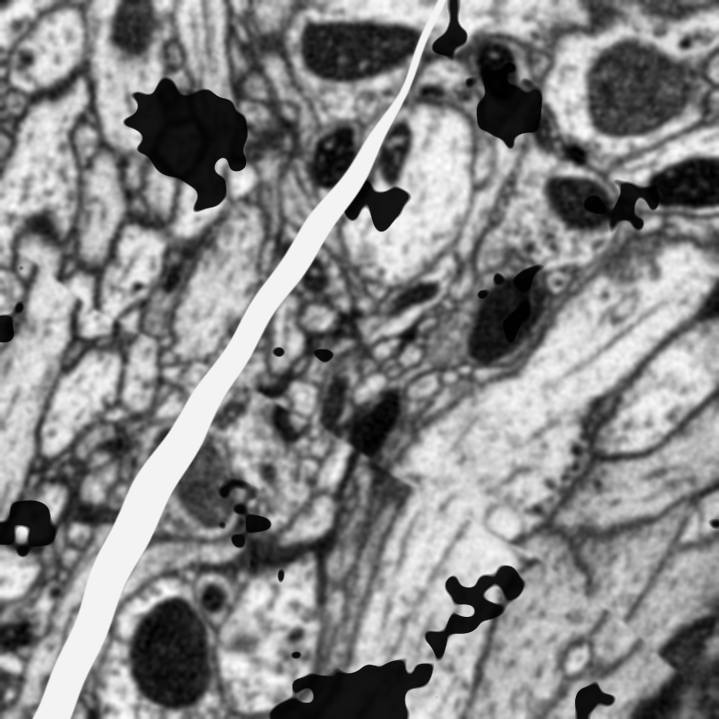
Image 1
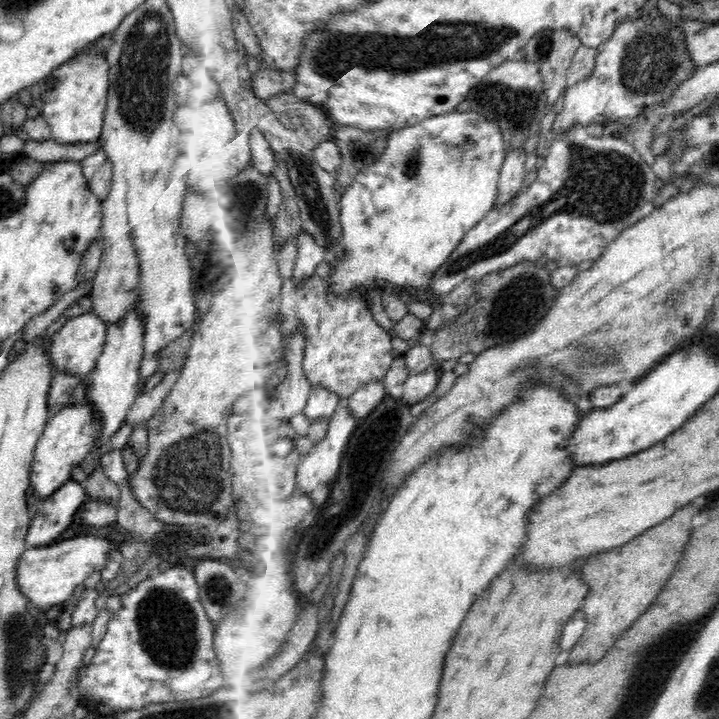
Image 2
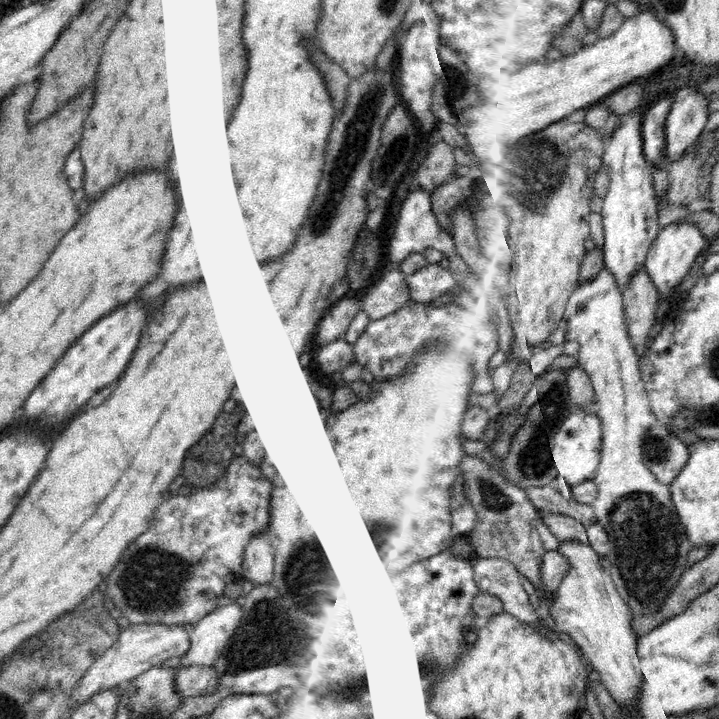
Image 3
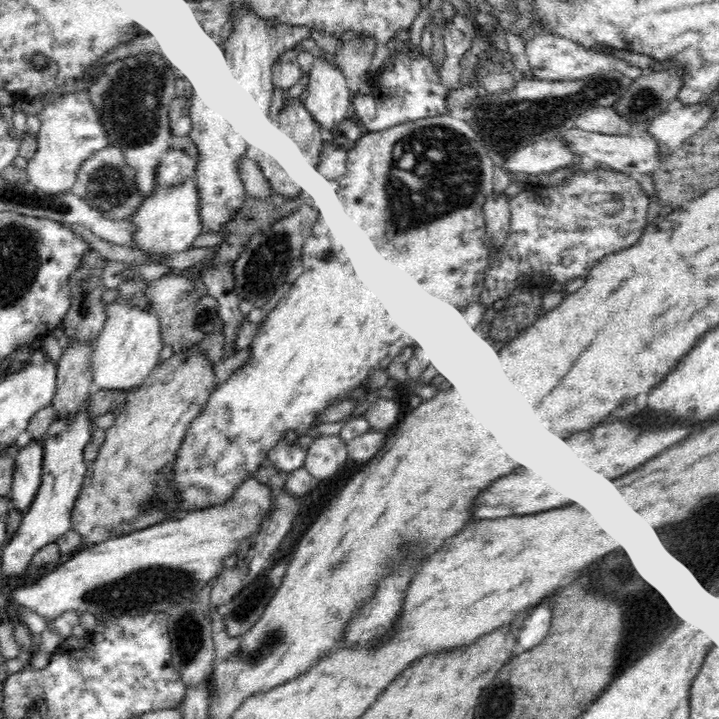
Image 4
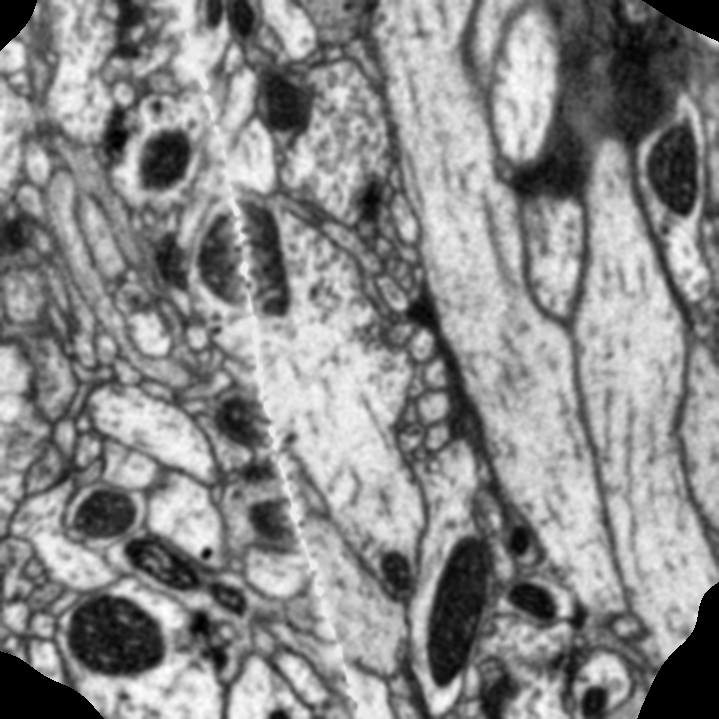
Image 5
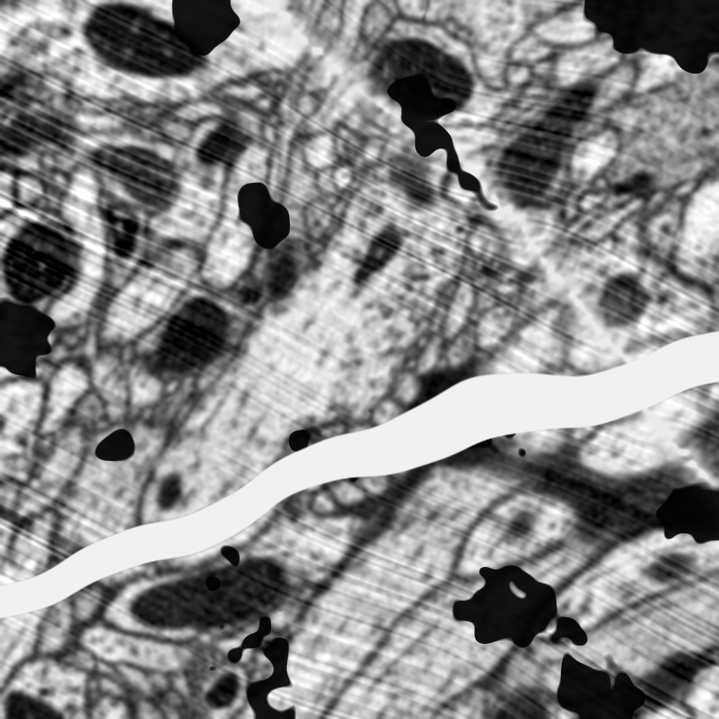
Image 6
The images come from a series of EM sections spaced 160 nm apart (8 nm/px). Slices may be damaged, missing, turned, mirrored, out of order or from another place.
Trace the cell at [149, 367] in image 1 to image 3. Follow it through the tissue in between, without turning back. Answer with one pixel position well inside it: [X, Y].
[648, 545]

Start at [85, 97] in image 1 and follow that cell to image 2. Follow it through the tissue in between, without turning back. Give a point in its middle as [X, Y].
[32, 260]

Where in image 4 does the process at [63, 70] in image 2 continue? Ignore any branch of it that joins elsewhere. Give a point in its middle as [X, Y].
[71, 132]

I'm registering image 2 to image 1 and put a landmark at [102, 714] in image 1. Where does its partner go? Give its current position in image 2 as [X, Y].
[106, 689]

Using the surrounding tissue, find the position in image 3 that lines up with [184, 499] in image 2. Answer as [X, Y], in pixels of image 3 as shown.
[529, 157]

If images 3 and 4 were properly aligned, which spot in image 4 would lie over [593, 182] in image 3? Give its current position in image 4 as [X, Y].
[100, 467]

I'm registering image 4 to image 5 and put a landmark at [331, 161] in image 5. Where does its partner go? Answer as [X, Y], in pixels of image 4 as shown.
[552, 234]

